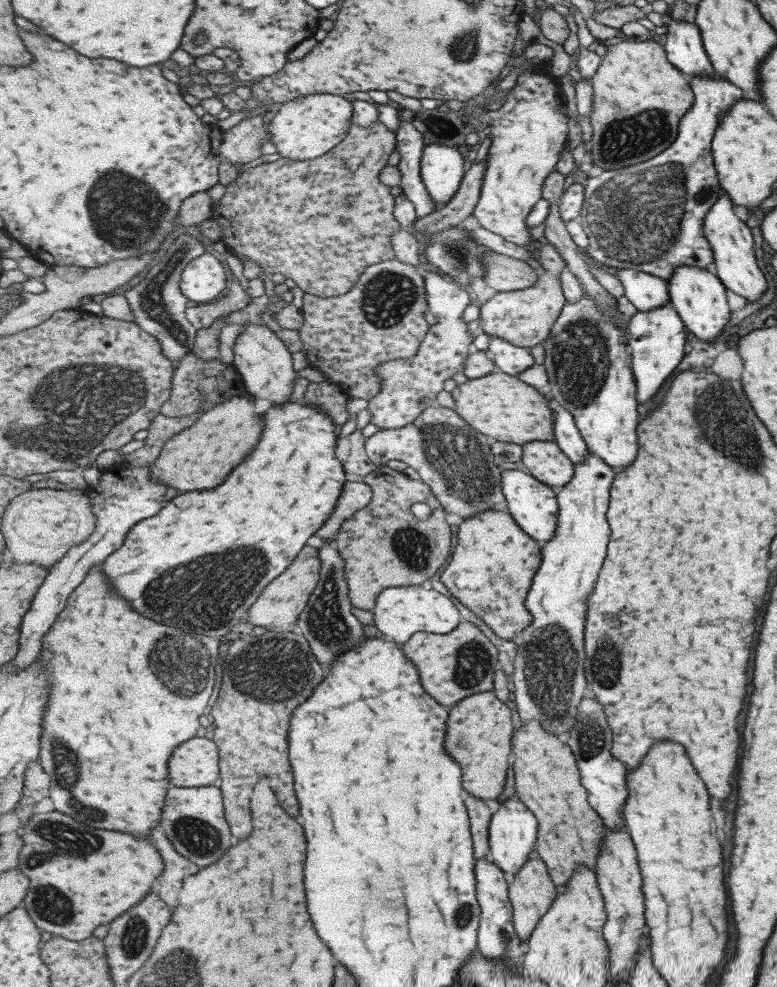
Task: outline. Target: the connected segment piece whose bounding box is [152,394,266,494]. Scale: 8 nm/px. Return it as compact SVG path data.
M237 394L203 413L201 418L183 432L172 436L154 462L152 480L176 488L179 494L193 490L211 490L241 464L261 438L266 406L246 394Z

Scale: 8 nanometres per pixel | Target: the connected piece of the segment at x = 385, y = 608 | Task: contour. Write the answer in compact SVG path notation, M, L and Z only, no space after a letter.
M405 586L405 588L387 588L379 594L379 604L373 608L375 612L375 624L377 628L393 638L395 642L409 642L415 632L435 632L435 634L449 634L461 624L461 614L455 606L455 602L437 592L427 590L421 586Z

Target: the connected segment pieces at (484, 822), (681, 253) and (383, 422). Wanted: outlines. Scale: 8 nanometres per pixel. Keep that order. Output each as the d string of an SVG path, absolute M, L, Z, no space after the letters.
M467 794L466 806L470 814L470 827L474 837L474 851L478 859L491 857L490 852L490 826L494 815L494 804L479 798L478 796Z
M697 75L689 78L693 93L691 106L679 119L679 128L673 142L649 160L606 171L587 177L583 181L583 205L577 222L587 235L585 254L598 265L617 269L633 269L658 276L665 284L675 267L691 266L713 272L713 252L705 240L703 216L719 200L720 184L712 163L710 142L718 118L743 92L723 77Z
M425 269L426 291L429 311L440 321L431 326L422 342L418 354L410 358L390 360L378 366L382 378L382 391L370 400L368 406L370 422L379 430L398 429L414 423L426 408L439 406L438 394L443 390L445 380L453 378L457 372L464 372L467 357L474 351L473 337L463 318L463 312L472 304L474 297L463 290L458 282L434 269Z

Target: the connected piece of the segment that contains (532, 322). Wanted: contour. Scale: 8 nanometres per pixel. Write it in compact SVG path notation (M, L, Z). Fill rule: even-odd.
M541 244L533 251L535 258L532 264L537 271L533 286L506 293L497 292L493 298L482 305L480 316L484 321L482 328L485 334L489 337L502 338L518 347L529 348L545 343L565 301L559 275L566 267L557 251L552 244Z

